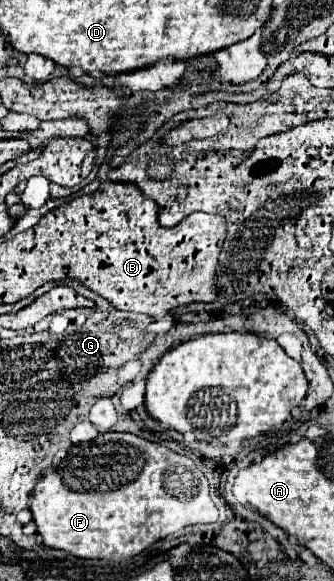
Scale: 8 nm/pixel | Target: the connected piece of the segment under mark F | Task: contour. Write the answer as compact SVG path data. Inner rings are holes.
M112 431L112 433L102 433L102 435L98 435L96 439L92 439L92 441L88 441L88 443L74 445L74 447L68 451L68 457L66 457L62 463L58 463L54 469L56 469L56 471L44 475L44 477L38 481L38 485L36 485L36 489L34 489L34 503L32 503L30 511L32 511L32 515L34 515L34 521L36 521L36 525L38 525L38 533L42 535L46 547L68 551L68 553L72 553L74 557L80 557L80 559L108 559L108 561L120 563L120 561L126 561L126 559L130 559L130 557L136 557L138 553L142 553L142 551L144 551L146 547L150 547L152 543L156 543L156 541L160 541L160 539L164 539L164 537L168 537L168 535L180 531L180 529L186 527L186 525L214 523L214 521L218 521L218 509L216 509L216 505L212 503L210 493L208 493L208 479L206 479L204 473L198 469L198 465L196 465L192 459L188 459L188 457L184 457L184 455L178 455L178 453L174 453L172 449L168 449L168 447L164 447L164 445L160 445L160 443L150 443L150 441L146 441L146 439L138 437L138 435L132 435L132 433L114 433L114 431Z

